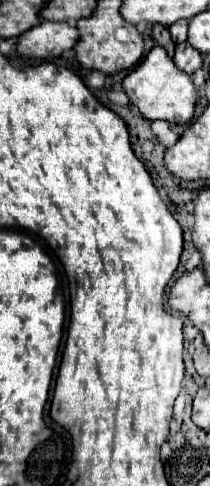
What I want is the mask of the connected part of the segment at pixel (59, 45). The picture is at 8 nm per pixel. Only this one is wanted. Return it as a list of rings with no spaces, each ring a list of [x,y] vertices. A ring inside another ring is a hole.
[[[47,22],[37,24],[35,28],[27,30],[19,36],[17,52],[21,58],[35,58],[35,60],[47,60],[57,58],[65,50],[71,50],[75,42],[79,40],[79,32],[75,26],[67,22]]]

